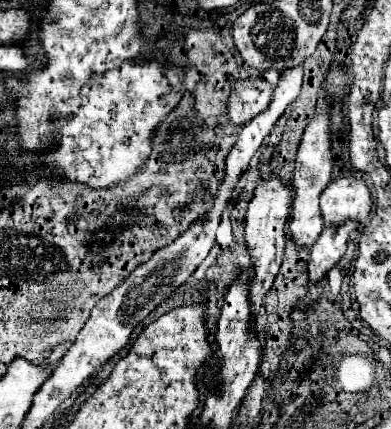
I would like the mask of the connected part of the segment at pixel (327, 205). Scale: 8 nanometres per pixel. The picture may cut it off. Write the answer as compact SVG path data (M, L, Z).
M361 177L333 179L321 193L325 225L341 225L347 219L365 221L371 213L371 191Z

